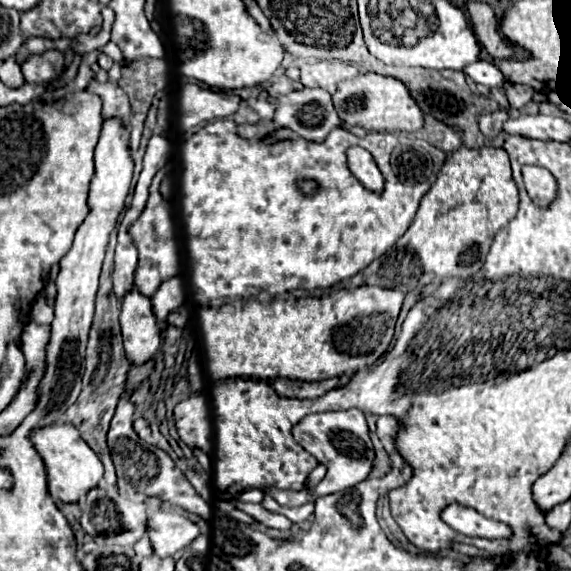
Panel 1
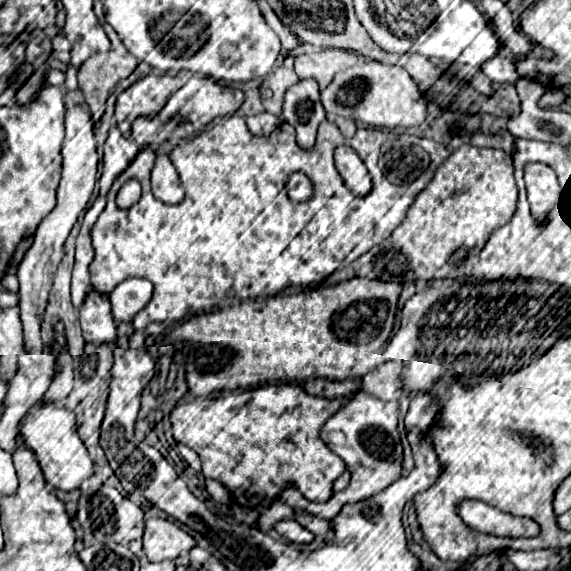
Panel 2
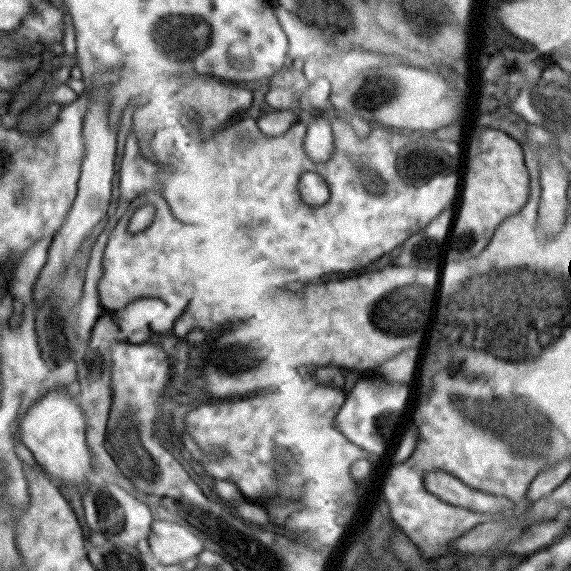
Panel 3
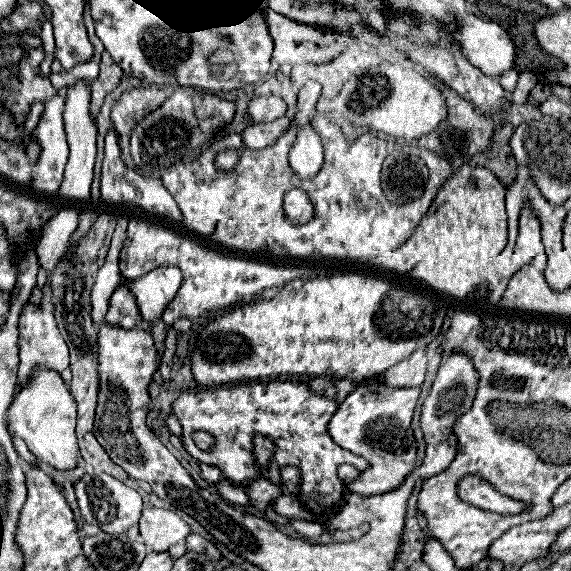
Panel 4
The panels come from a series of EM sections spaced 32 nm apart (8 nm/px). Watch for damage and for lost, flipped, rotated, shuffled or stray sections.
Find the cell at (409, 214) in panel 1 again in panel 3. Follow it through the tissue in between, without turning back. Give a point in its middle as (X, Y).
(249, 238)

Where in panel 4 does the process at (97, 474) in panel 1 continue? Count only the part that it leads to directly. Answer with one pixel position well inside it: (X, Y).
(45, 417)

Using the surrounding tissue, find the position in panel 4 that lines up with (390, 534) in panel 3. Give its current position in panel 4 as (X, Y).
(427, 547)

